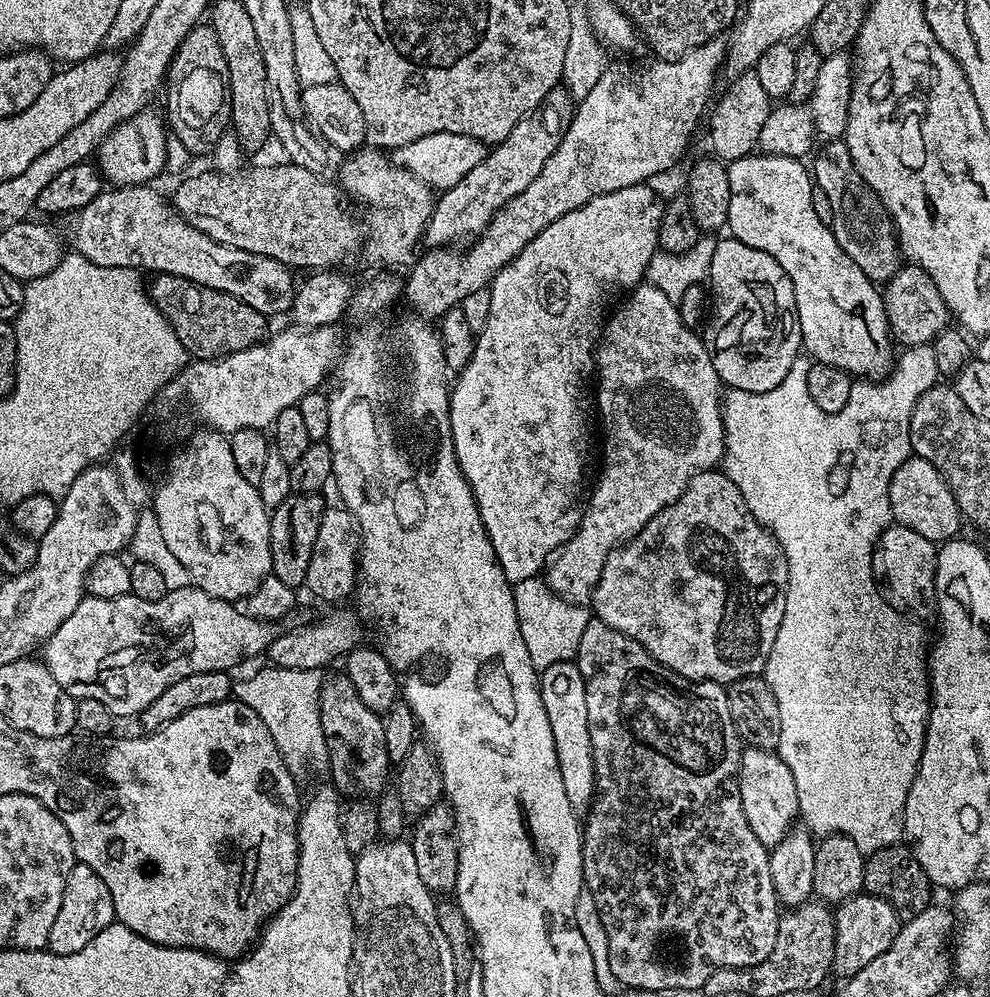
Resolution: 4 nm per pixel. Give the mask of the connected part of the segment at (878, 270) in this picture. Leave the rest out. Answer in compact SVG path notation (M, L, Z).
M843 139L827 141L821 148L824 149L811 157L810 175L815 187L821 188L830 198L830 227L838 246L842 246L842 250L846 250L846 254L854 258L858 270L862 270L862 274L866 274L869 280L891 280L902 267L900 241L896 239L892 217L885 210L882 201L868 189L868 183L858 174Z

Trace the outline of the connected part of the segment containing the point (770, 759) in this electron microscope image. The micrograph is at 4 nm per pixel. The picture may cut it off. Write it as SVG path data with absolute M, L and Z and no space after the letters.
M745 747L740 754L740 793L742 810L746 810L746 822L758 838L758 842L773 849L786 838L798 820L798 790L794 786L794 774L782 758L767 748Z

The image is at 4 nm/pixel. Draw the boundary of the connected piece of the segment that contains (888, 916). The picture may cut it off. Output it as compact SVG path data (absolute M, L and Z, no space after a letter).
M861 894L852 896L841 904L835 905L836 941L834 942L834 958L832 959L832 972L847 978L858 974L862 966L870 966L878 954L890 950L890 942L898 934L902 917L890 902L877 896Z

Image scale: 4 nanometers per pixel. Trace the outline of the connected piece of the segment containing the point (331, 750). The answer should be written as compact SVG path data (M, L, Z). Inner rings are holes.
M343 672L325 675L320 686L320 717L322 734L328 751L327 771L332 772L331 787L341 797L376 798L385 791L384 783L390 780L390 765L386 754L386 734L381 713L370 710L358 698L354 682Z

